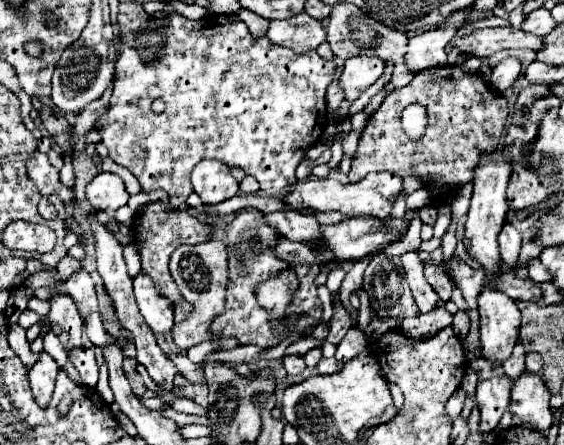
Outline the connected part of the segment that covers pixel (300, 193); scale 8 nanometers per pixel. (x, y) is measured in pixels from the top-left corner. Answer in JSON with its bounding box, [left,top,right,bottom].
[283,173,401,219]

